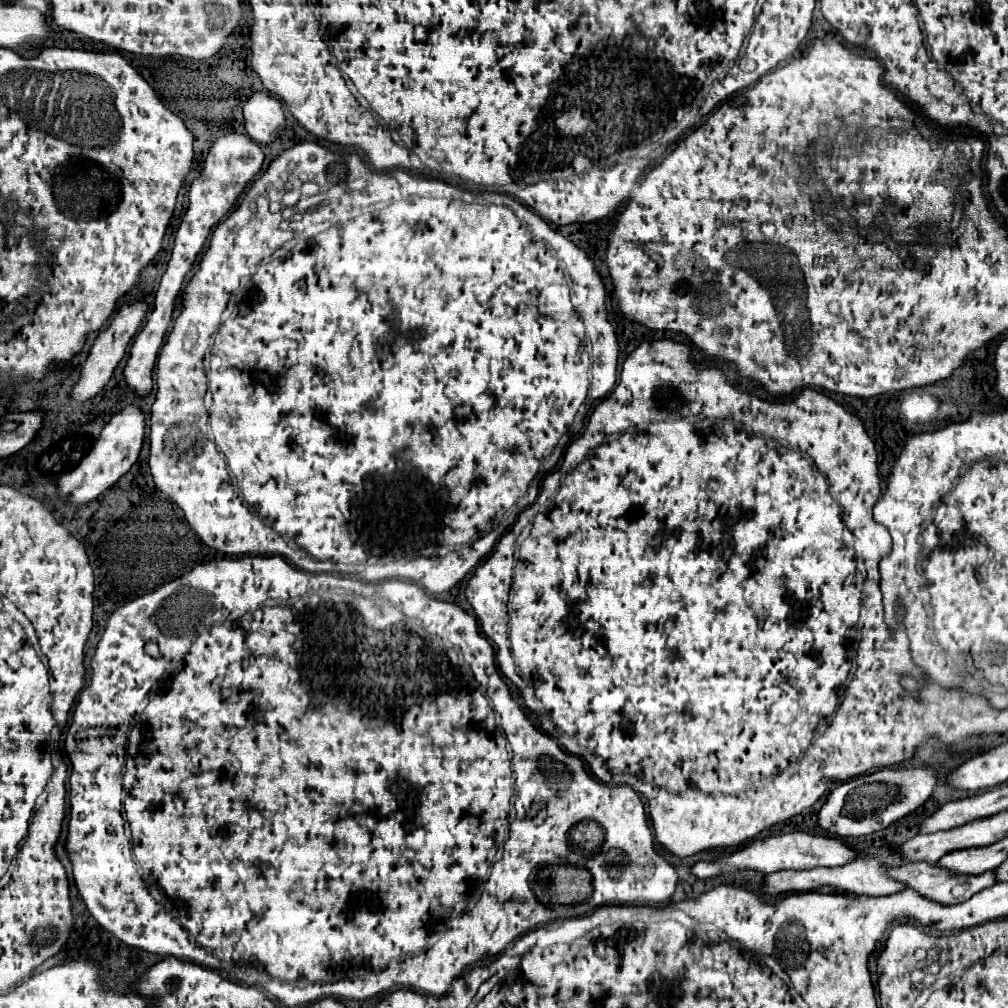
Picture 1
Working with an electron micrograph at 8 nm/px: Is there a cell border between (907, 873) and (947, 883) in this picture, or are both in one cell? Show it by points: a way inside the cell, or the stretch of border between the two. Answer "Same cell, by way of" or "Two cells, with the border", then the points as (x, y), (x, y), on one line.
Same cell, by way of (922, 881)

